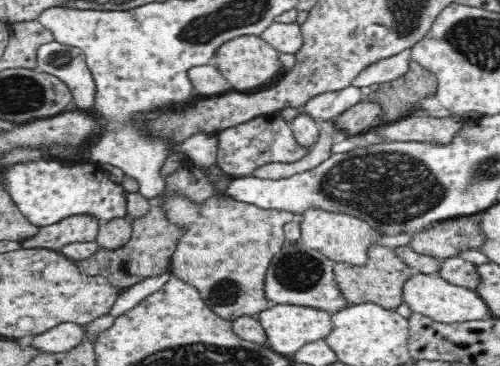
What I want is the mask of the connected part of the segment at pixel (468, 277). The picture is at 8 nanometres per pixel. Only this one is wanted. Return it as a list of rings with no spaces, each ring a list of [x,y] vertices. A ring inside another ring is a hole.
[[[461,257],[445,258],[441,262],[439,275],[447,282],[477,291],[481,284],[481,273],[477,265]]]

